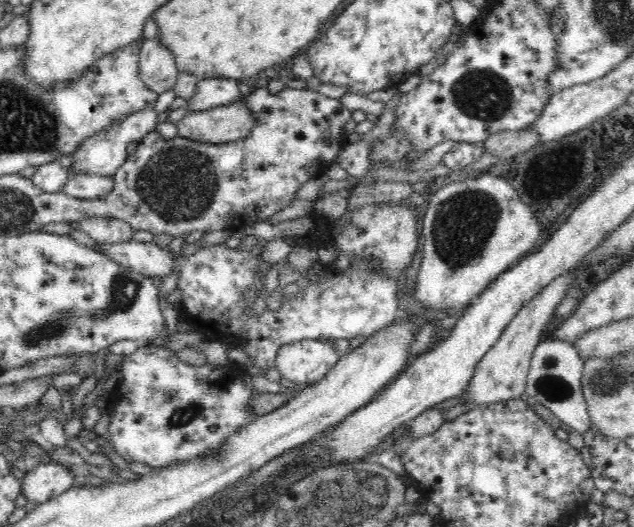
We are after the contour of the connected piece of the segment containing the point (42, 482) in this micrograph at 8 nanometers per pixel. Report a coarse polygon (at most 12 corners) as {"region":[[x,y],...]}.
{"region":[[62,463],[23,474],[29,508],[68,490],[75,476]]}

